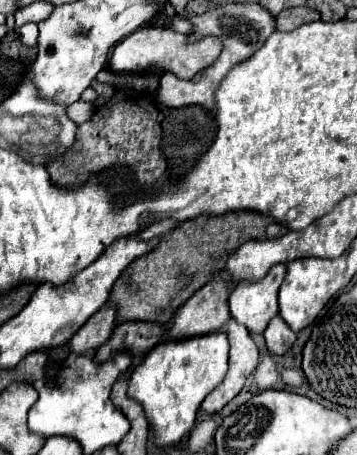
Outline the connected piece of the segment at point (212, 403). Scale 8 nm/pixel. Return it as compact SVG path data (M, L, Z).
M231 319L223 325L221 331L227 335L231 345L229 371L225 381L215 391L211 391L201 403L201 409L205 413L221 411L243 389L247 375L251 375L259 363L259 349L253 343L245 325L239 325L237 321Z

